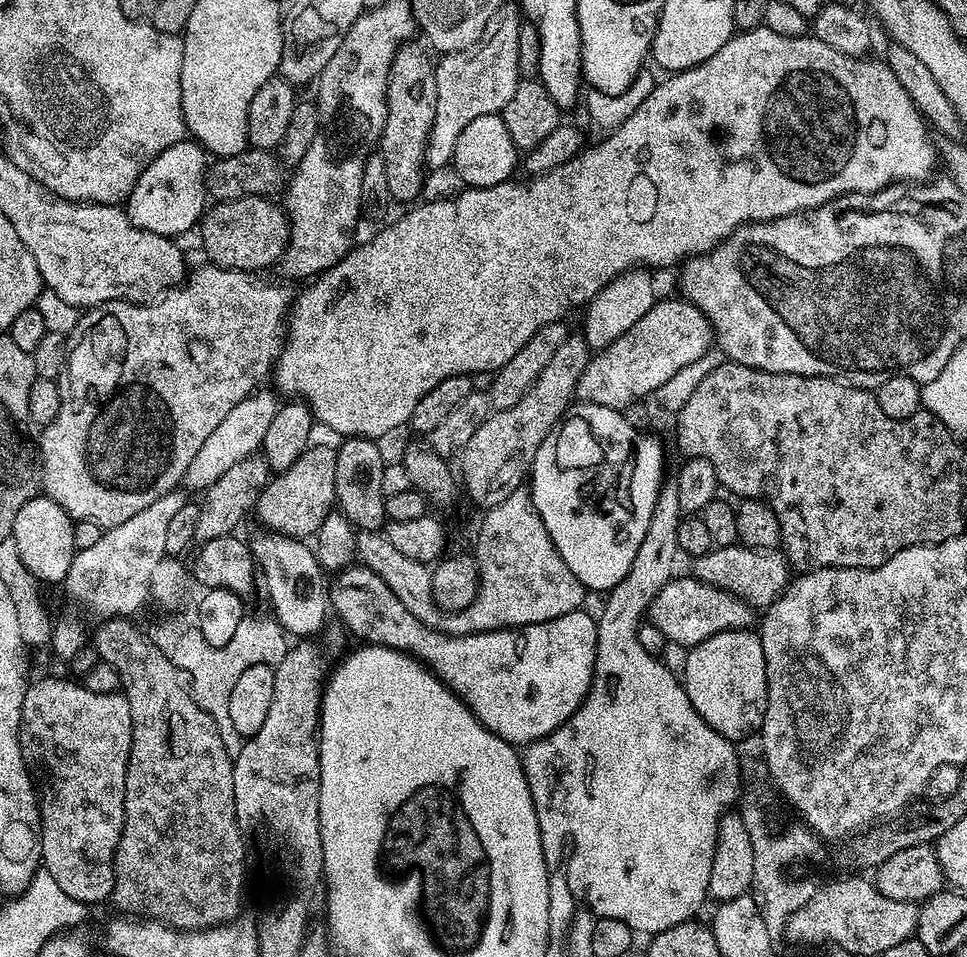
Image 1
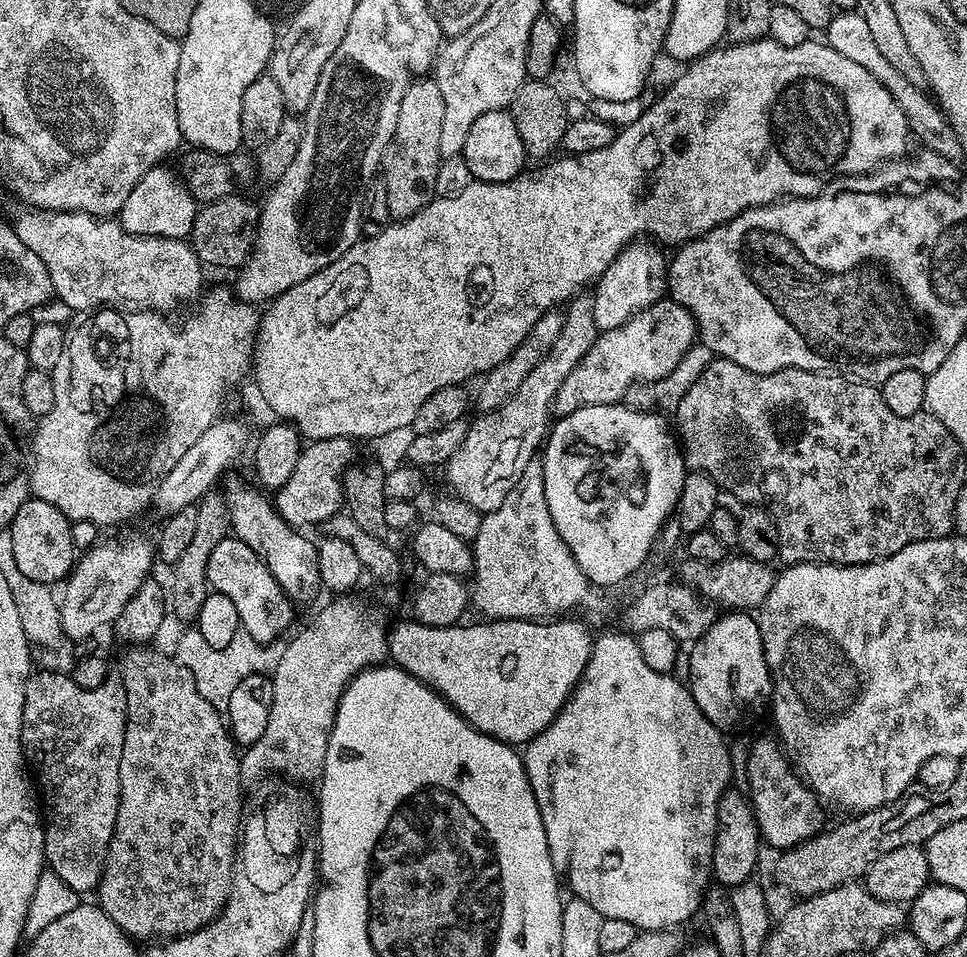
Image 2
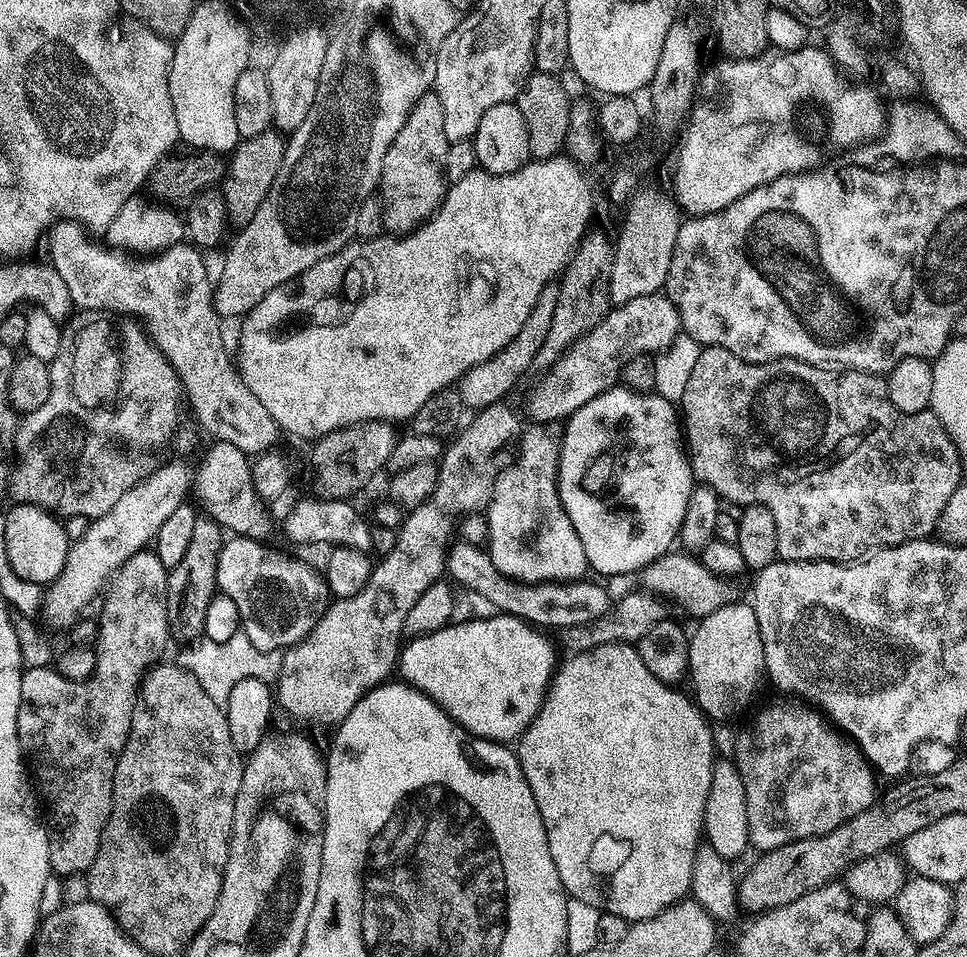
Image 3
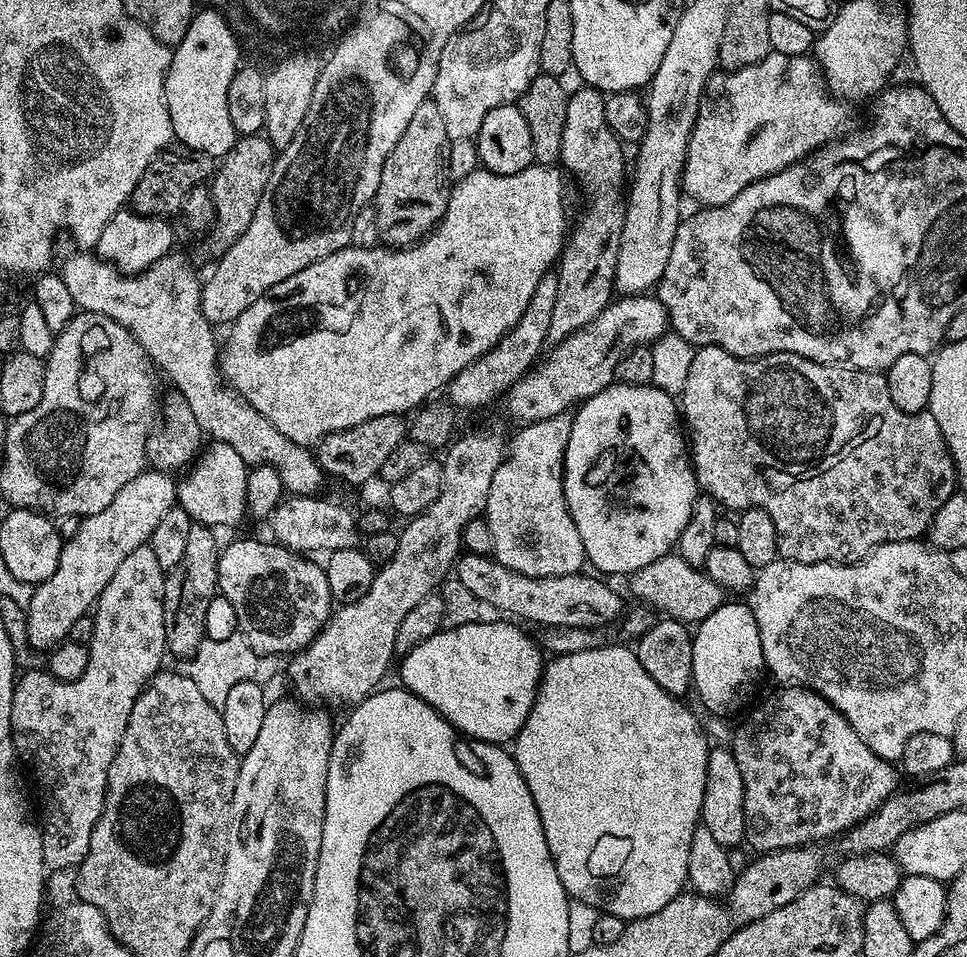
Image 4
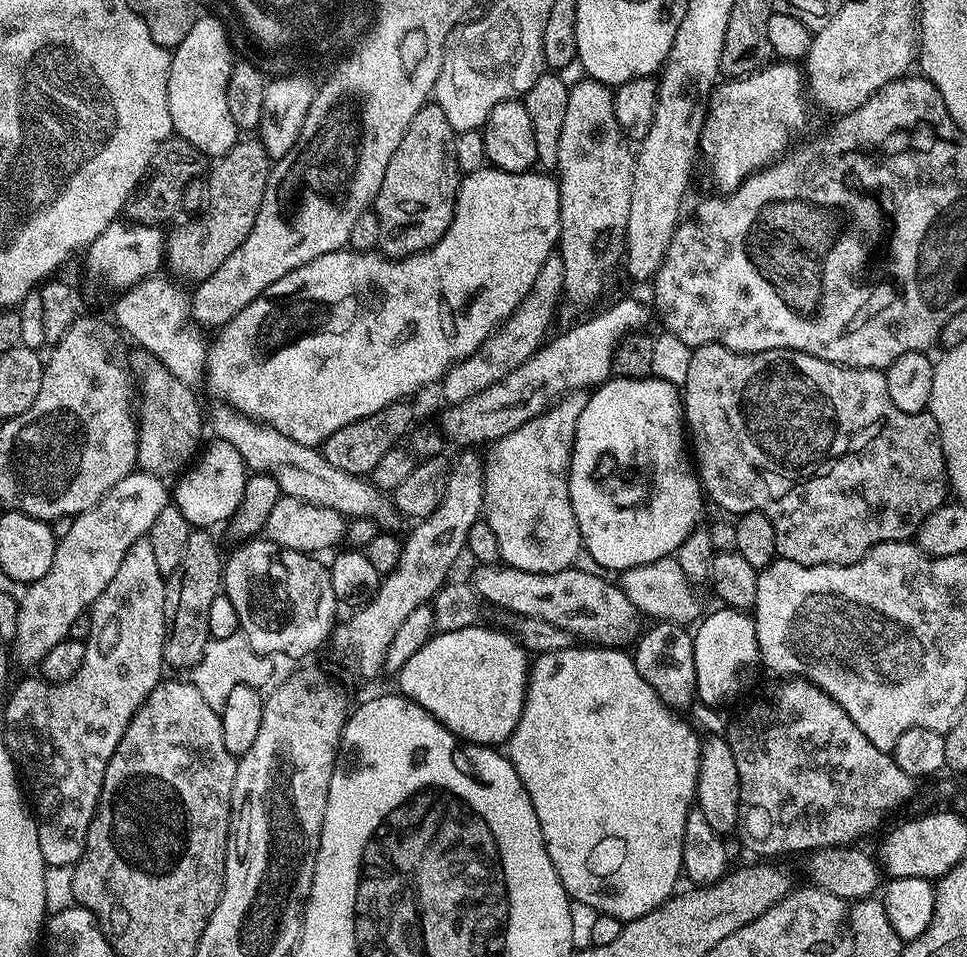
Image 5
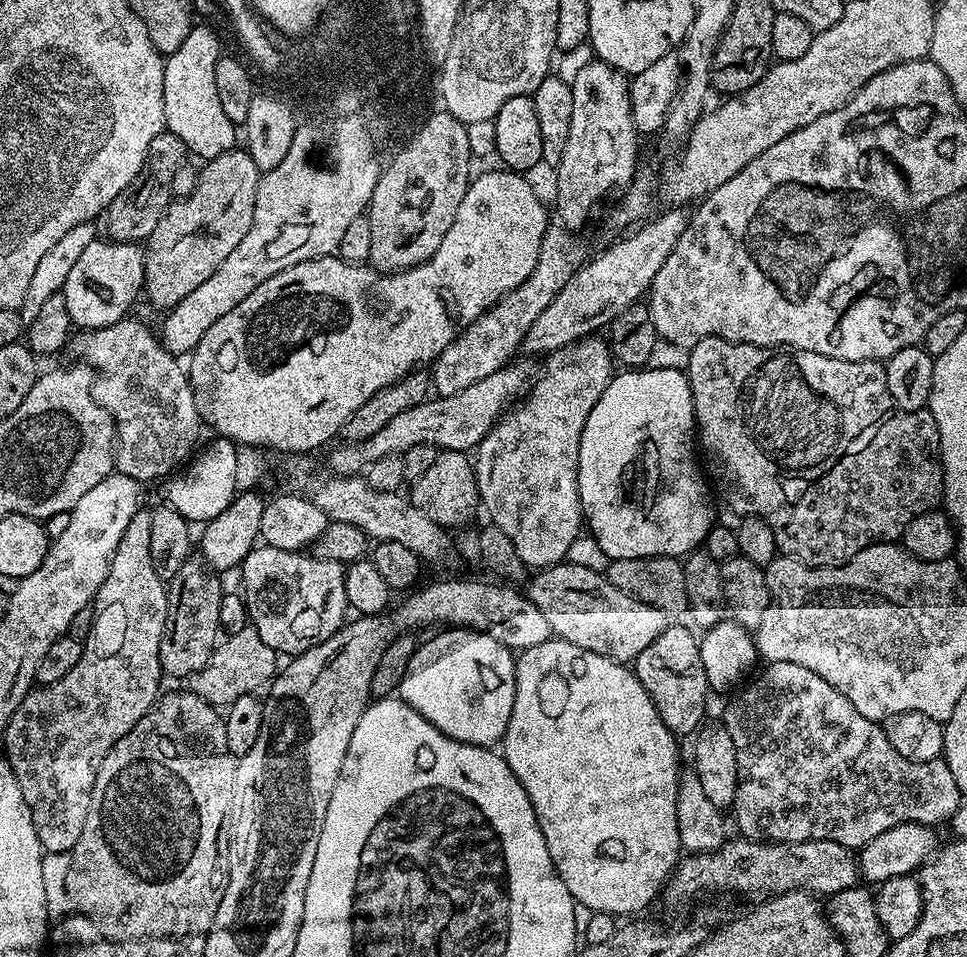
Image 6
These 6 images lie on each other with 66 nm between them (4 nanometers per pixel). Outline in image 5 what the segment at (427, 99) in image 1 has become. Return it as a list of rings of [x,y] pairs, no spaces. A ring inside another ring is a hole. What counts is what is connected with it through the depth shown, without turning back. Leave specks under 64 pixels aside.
[[[429,102],[410,118],[410,126],[398,142],[398,150],[382,174],[382,186],[374,201],[380,231],[379,251],[389,258],[425,252],[446,234],[456,209],[462,171],[456,161],[457,133],[446,122],[446,114]]]

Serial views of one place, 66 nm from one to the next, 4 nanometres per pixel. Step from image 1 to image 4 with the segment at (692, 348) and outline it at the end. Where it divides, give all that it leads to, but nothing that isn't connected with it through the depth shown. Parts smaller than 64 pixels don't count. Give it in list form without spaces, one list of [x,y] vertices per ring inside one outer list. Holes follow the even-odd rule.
[[[655,295],[620,296],[615,302],[609,304],[606,310],[602,310],[597,320],[567,336],[561,344],[555,345],[551,349],[552,353],[549,351],[542,362],[537,363],[516,384],[512,385],[506,393],[508,401],[505,402],[504,408],[520,426],[542,422],[546,418],[554,418],[558,414],[575,409],[581,402],[589,400],[591,396],[598,394],[616,380],[616,367],[621,356],[624,356],[631,348],[653,345],[660,336],[669,331],[669,328],[668,311]]]

